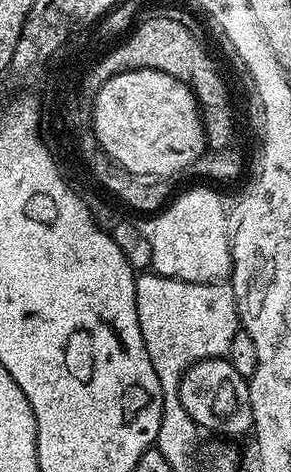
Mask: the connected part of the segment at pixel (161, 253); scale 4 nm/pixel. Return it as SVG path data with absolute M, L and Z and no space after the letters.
M206 185L198 186L202 187L184 192L178 200L175 198L153 216L154 224L148 230L152 247L150 267L153 274L189 283L226 281L232 269L232 231L227 229L228 223L222 223L222 207L218 207L218 199L214 199L214 189Z

